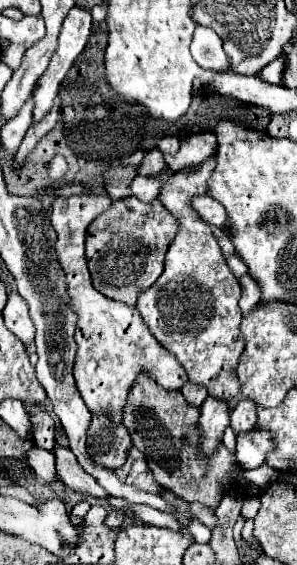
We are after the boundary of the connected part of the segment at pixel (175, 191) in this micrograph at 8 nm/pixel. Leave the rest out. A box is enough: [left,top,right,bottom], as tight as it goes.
[136,157,242,403]

